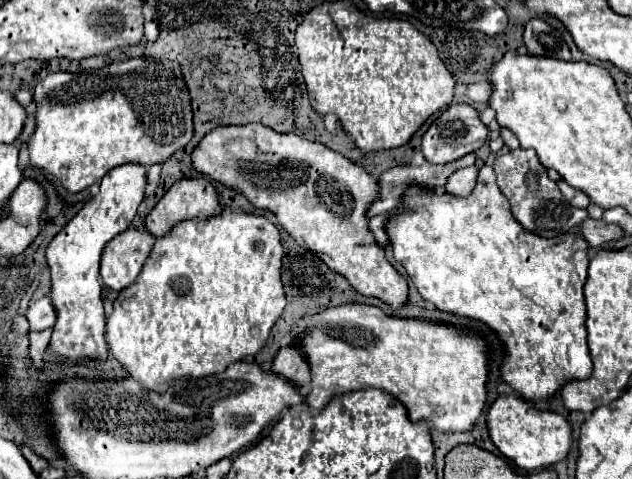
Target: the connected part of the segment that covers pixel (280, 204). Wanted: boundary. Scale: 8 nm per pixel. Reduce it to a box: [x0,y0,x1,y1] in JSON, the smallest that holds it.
[193,124,407,308]

